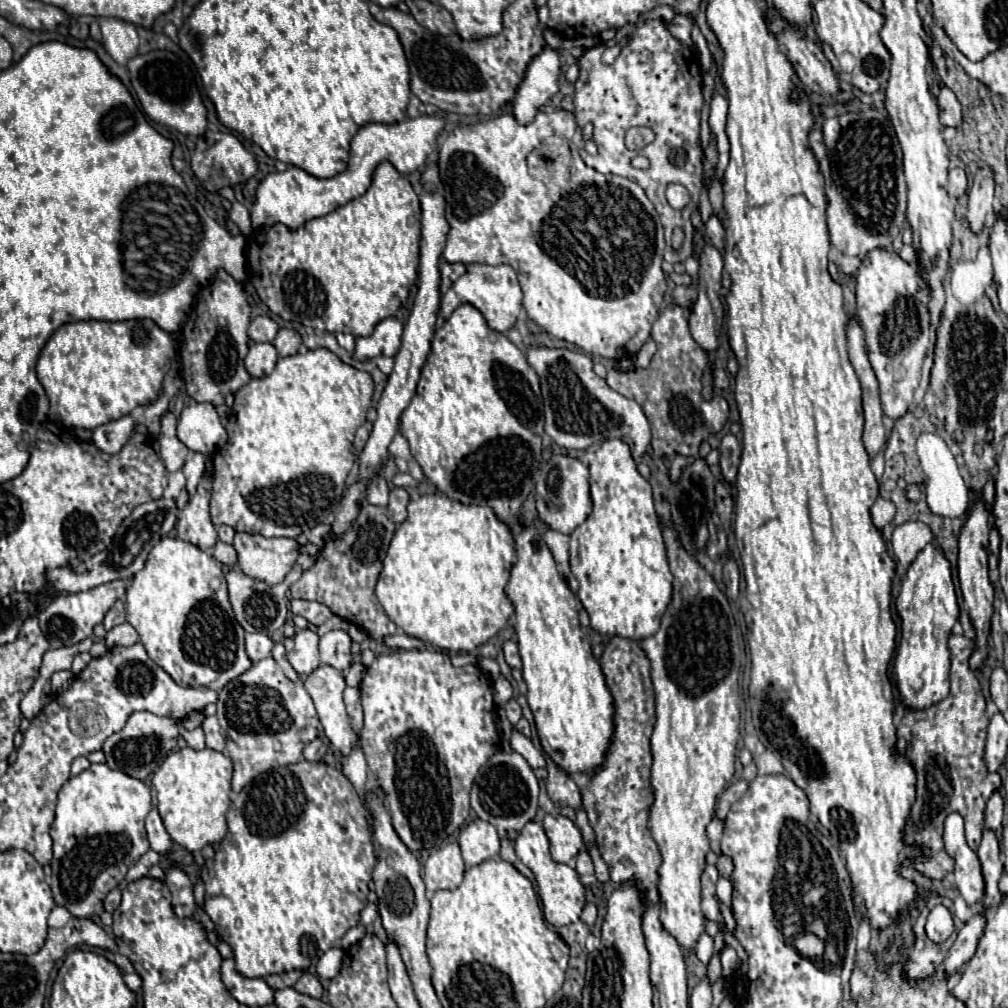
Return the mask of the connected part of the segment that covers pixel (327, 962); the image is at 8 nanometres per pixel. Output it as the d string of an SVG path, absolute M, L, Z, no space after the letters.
M330 948L316 964L316 972L320 978L334 978L342 966L342 956L344 956L344 950L342 948Z

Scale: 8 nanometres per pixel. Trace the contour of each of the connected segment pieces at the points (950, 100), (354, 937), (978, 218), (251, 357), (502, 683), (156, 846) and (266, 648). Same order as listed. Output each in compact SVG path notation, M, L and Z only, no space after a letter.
M946 86L940 88L938 106L940 106L942 126L960 126L962 124L962 106L950 88L946 88Z
M358 924L358 926L354 926L354 928L350 928L346 934L344 934L344 938L340 940L340 944L342 944L342 948L344 950L348 950L354 942L358 942L362 936L366 934L366 928L362 926L362 924Z
M982 168L976 172L974 182L968 190L966 220L974 234L982 232L986 214L990 210L994 210L994 178L990 174L990 168Z
M264 342L264 344L250 344L250 352L244 360L246 370L252 374L252 378L260 378L266 376L274 370L278 360L278 352L272 344Z
M500 676L493 684L493 698L497 706L504 706L512 697L513 689L511 683Z
M152 808L150 814L148 814L148 818L146 818L146 832L148 832L148 842L150 842L152 850L156 850L160 854L170 850L172 838L166 832L166 828L162 824L162 818L160 818L160 814L158 814L156 808Z
M256 632L256 634L246 634L246 654L252 662L260 662L262 658L270 656L270 650L272 650L274 642L262 634L262 632Z

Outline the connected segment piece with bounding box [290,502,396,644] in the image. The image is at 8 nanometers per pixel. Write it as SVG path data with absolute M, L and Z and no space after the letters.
M364 502L360 516L350 526L350 530L342 538L330 538L324 550L318 554L316 564L306 570L296 584L290 586L292 598L306 598L326 604L330 610L334 610L334 614L362 628L380 644L384 636L392 636L396 632L396 624L386 616L374 594L374 586L382 570L382 560L386 558L388 544L396 530L396 524L384 512L384 508Z

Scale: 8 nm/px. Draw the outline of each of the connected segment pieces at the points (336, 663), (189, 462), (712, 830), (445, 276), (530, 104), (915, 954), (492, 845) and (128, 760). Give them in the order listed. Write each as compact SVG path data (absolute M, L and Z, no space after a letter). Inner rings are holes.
M332 630L320 638L320 658L324 664L336 670L348 670L352 664L350 636L344 630Z
M190 452L188 458L186 458L186 464L182 468L188 484L186 484L186 490L188 494L192 494L196 490L196 484L198 480L202 478L204 474L204 468L206 468L206 460L208 460L208 454L198 454L198 452Z
M712 818L712 822L708 824L708 828L706 828L706 836L708 836L708 840L710 840L710 848L712 848L712 852L716 852L716 854L720 854L720 838L722 838L722 830L724 830L724 820L720 820L720 818Z
M440 260L440 274L442 274L442 294L448 290L448 286L452 284L452 276L456 276L456 266L446 262L446 260Z
M544 48L538 58L528 66L524 82L520 84L512 114L518 122L530 122L540 106L544 106L558 92L560 54L554 48Z
M934 896L934 898L930 898L928 904L926 904L926 908L922 910L922 914L918 916L918 920L916 920L916 924L914 924L914 934L916 934L914 946L908 948L908 950L904 950L904 954L908 956L906 974L908 974L910 978L914 978L914 980L932 976L934 970L936 970L936 966L940 966L942 960L946 958L946 954L948 954L950 946L954 944L954 938L958 936L958 930L960 930L962 926L964 926L964 924L962 924L962 922L958 920L958 916L954 914L954 904L952 904L950 898L946 898L946 896ZM938 904L944 904L944 906L952 912L952 916L954 916L954 926L956 926L956 930L952 932L952 936L950 936L946 942L940 942L940 944L928 940L928 936L926 936L926 932L924 932L924 918L926 918L928 912L930 912L934 906L938 906Z
M474 820L460 830L458 844L464 856L466 868L472 868L484 860L496 858L500 852L498 832L490 822Z
M134 712L126 726L120 732L114 732L106 742L104 742L104 754L106 754L106 764L112 770L120 770L124 774L130 774L138 780L144 780L148 774L156 772L156 768L164 762L164 758L170 754L170 750L176 746L176 738L180 734L180 724L172 718L156 716L152 712Z

